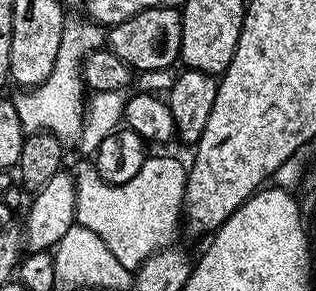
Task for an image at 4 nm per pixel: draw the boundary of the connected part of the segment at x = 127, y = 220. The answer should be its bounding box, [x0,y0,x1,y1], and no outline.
[74,156,188,272]

